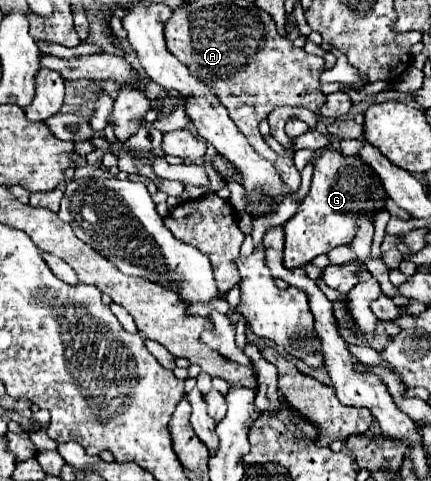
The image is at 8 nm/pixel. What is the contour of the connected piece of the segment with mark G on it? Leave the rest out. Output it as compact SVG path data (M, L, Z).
M321 150L313 160L315 172L311 190L299 204L297 214L285 224L285 268L303 268L319 254L349 244L357 232L357 220L365 214L373 216L379 206L385 206L385 190L375 172L361 162L359 156L343 156L339 150Z

